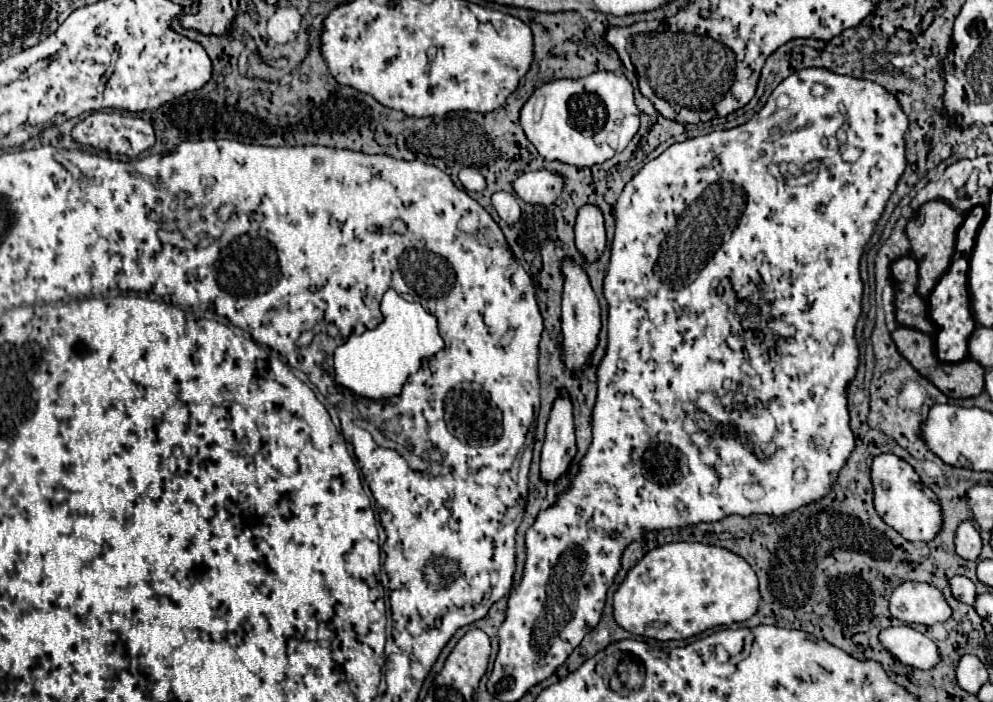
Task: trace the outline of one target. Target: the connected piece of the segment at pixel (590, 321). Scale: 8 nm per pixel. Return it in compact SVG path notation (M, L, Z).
M563 258L561 262L563 272L563 314L561 314L561 330L563 330L563 362L567 368L573 368L573 372L579 372L585 364L589 354L597 346L597 336L601 330L601 318L599 318L599 302L591 288L589 276L585 274L583 266L575 264L573 258Z

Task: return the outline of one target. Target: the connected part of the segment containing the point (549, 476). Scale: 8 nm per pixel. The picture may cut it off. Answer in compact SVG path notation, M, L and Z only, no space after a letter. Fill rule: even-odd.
M559 394L549 412L545 444L541 454L541 476L547 482L557 480L569 468L575 448L575 430L573 430L573 402L567 394Z

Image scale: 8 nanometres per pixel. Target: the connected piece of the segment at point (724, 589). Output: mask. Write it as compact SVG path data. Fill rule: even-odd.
M671 542L649 550L627 574L613 598L613 614L621 628L657 640L689 638L707 628L729 626L735 622L745 622L757 612L761 602L757 574L753 568L735 552L721 546L709 546L699 542Z

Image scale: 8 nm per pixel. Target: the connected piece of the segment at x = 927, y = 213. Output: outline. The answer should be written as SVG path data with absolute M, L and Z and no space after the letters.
M931 200L927 204L923 204L913 218L907 224L907 236L911 242L911 252L913 258L919 264L919 284L917 284L917 292L923 298L929 298L929 294L933 292L933 288L937 286L939 278L947 272L949 264L951 264L951 256L955 252L955 236L959 226L963 224L963 214L957 212L953 206L949 206L943 200Z

